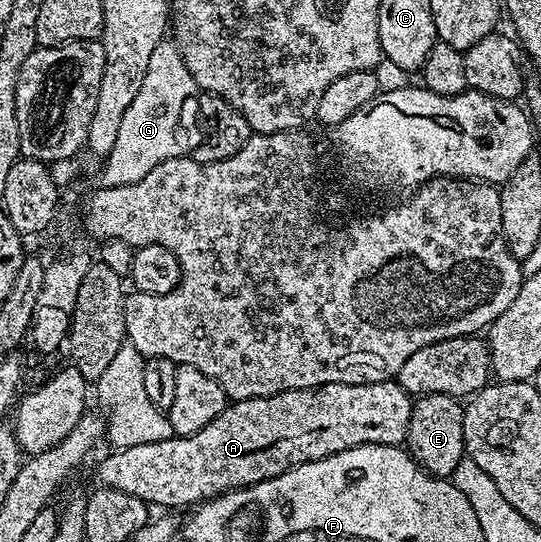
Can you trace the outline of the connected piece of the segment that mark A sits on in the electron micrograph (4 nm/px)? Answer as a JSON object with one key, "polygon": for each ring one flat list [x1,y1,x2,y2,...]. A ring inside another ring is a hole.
{"polygon":[[396,381,384,383,329,383,303,391,285,391,268,397,239,399,231,402,200,433,152,441,148,445,132,445,111,450,111,455,98,467,98,483,120,489,158,507,190,507,201,505,227,491,250,487,276,477,301,463,320,461,344,449,365,443,396,447,406,442,408,421,412,417,412,396]]}

